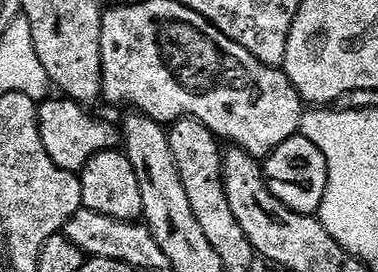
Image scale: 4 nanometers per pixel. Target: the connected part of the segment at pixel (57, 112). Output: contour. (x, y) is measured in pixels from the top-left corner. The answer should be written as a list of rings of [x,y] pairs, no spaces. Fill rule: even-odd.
[[[52,96],[39,103],[38,128],[42,132],[42,144],[50,155],[50,160],[66,172],[79,175],[81,170],[98,152],[115,150],[121,145],[122,134],[108,122],[95,118],[78,102],[72,102],[63,96]],[[56,97],[56,98],[55,98]]]

